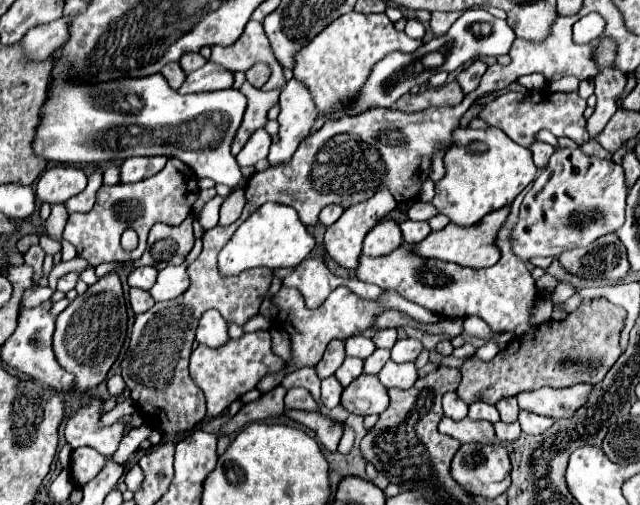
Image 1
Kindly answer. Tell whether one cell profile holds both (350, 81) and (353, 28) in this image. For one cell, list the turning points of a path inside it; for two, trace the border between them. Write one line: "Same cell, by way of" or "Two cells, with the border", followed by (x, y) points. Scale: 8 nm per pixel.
Same cell, by way of (358, 80), (354, 70)

